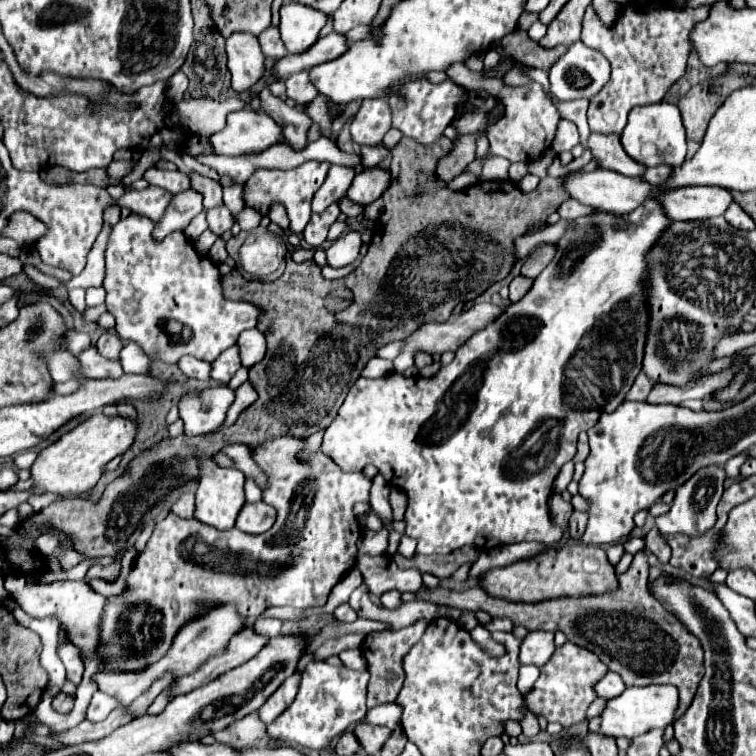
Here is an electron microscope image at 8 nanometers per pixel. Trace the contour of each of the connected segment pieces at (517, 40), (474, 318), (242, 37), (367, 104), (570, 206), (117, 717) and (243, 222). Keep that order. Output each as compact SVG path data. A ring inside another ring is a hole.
M514 30L514 34L508 34L502 38L502 42L496 46L500 54L512 54L518 62L530 66L530 68L540 68L540 70L550 70L550 66L568 50L566 46L556 46L556 48L542 48L538 42L534 42L526 30Z
M484 302L484 304L474 304L470 310L462 312L456 320L448 320L444 324L438 324L438 322L430 322L430 324L424 324L420 326L410 338L406 338L406 348L404 352L394 360L394 370L397 374L402 374L404 370L408 370L414 362L412 362L412 356L416 350L426 350L430 354L438 352L446 352L446 350L456 350L458 346L462 346L476 330L482 330L486 328L488 324L492 324L504 310L508 308L508 304L490 304L490 302Z
M234 32L226 40L228 70L232 74L232 88L236 92L248 90L264 70L264 54L260 50L258 38L246 32Z
M386 98L362 100L358 114L352 118L352 140L362 146L376 146L392 128L392 108Z
M574 198L562 202L560 208L558 208L558 214L560 214L560 218L564 218L564 220L574 220L574 218L580 218L580 216L590 216L590 214L594 214L594 212L596 212L594 208L582 204L582 202L574 200Z
M118 708L118 710L114 710L106 720L102 720L102 722L90 722L90 720L80 722L76 728L66 730L64 734L60 734L58 740L64 742L66 746L102 740L102 738L106 738L108 734L112 734L118 726L122 726L122 724L126 724L126 722L130 722L130 720L132 720L132 716L126 712L126 708Z
M248 208L248 212L242 212L240 218L238 218L240 228L242 228L244 232L258 228L258 226L260 226L260 220L262 220L262 214L260 214L258 210L254 210L254 208Z

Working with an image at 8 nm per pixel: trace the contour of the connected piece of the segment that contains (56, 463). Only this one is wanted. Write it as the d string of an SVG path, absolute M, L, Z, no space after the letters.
M96 412L80 426L66 432L58 442L42 448L36 462L30 466L30 478L40 490L62 496L80 496L82 492L94 488L94 484L104 474L104 466L112 458L124 454L132 446L134 436L136 422L130 422L126 418L108 418L102 412Z

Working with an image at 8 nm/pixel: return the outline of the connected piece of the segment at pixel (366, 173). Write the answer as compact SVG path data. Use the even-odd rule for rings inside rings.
M374 166L374 168L364 168L362 172L356 174L350 190L348 190L348 198L360 206L368 206L374 200L378 200L384 190L390 186L390 172Z

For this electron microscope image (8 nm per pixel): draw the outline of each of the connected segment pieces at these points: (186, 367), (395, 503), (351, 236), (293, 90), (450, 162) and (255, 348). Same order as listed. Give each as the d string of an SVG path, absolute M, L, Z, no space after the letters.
M184 356L178 362L178 366L186 376L192 376L192 378L198 378L198 380L208 380L210 372L212 372L212 364L210 362L202 362L202 360L194 358L194 356Z
M392 488L392 492L390 492L390 504L392 504L394 520L402 520L404 510L406 510L406 494L402 490L398 490L398 488Z
M350 230L348 234L342 234L326 250L328 264L334 266L334 268L340 268L340 266L354 262L360 254L360 246L362 246L362 238L357 231Z
M302 70L302 72L286 78L286 94L288 94L288 98L294 98L294 102L308 102L308 100L314 100L320 92L312 84L310 72Z
M464 134L464 136L458 136L454 140L454 146L452 150L442 156L438 160L438 168L436 168L436 174L450 182L452 178L456 178L458 174L464 172L464 168L476 158L476 134Z
M252 328L240 334L238 338L238 346L240 346L240 358L242 358L242 366L254 366L256 362L260 362L264 358L266 352L266 338L260 330Z

